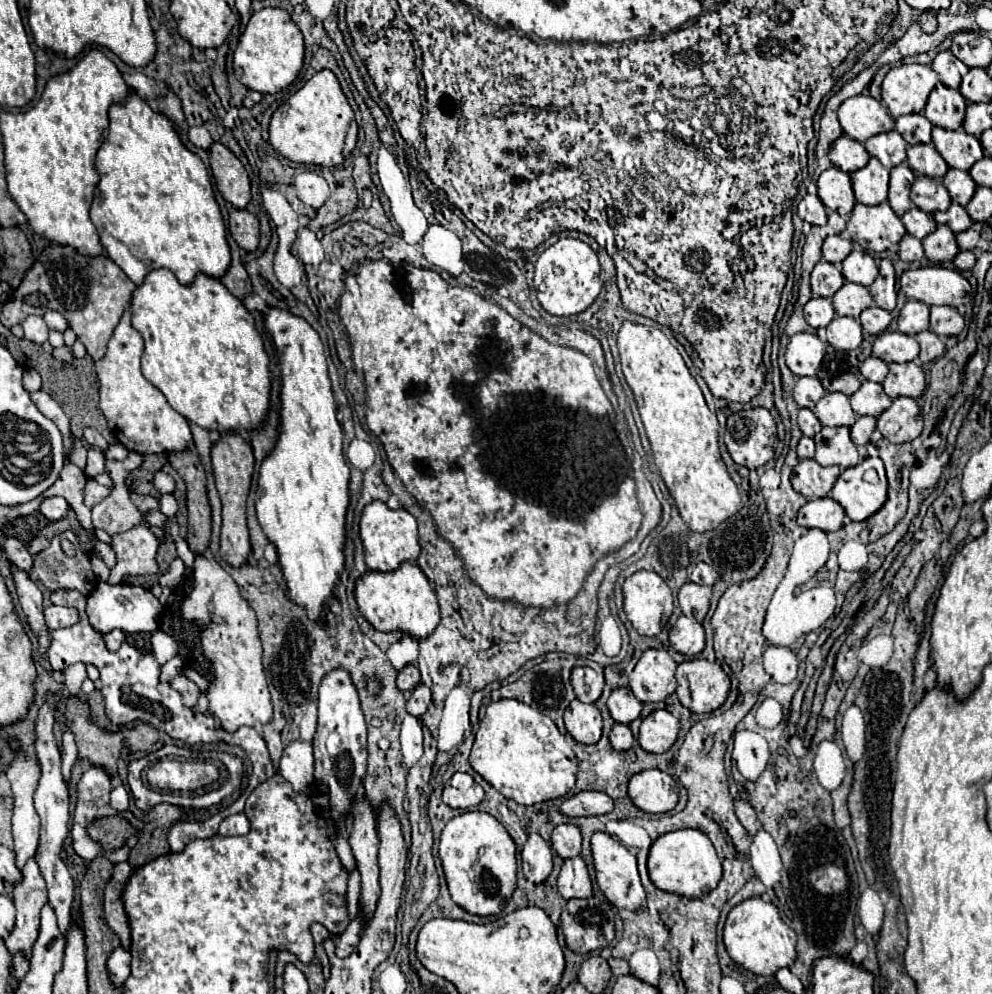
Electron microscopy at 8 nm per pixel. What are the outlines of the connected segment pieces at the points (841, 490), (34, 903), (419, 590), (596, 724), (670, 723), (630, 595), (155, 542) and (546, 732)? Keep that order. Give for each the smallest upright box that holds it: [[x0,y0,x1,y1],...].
[[830,458,888,522],[6,858,48,952],[356,564,440,640],[564,700,602,744],[638,710,680,752],[624,570,672,636],[108,518,164,584],[470,698,578,806]]

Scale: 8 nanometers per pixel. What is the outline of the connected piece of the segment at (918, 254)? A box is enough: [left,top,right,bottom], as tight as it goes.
[898,234,924,262]

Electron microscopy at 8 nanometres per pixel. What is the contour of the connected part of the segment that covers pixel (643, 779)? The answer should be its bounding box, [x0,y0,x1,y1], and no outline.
[628,770,678,812]

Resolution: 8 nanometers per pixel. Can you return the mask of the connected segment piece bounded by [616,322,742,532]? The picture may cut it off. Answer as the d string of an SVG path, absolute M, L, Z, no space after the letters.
M624 322L618 330L616 336L618 342L618 352L620 352L620 362L622 362L622 372L624 378L634 392L634 400L638 404L640 418L644 422L648 440L652 444L652 456L654 464L658 468L658 474L666 482L682 520L688 524L690 530L694 532L708 532L714 530L718 524L722 524L726 518L730 518L734 512L742 508L740 502L740 492L726 472L726 464L722 462L720 450L718 450L718 420L716 414L710 412L700 386L692 378L690 370L686 368L680 352L668 336L660 328L648 328L636 322Z

